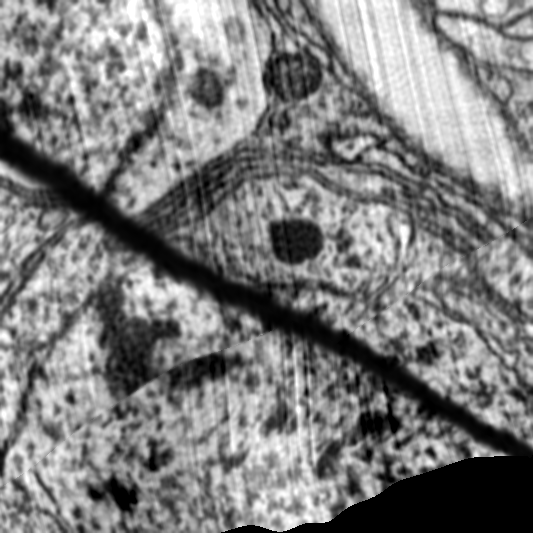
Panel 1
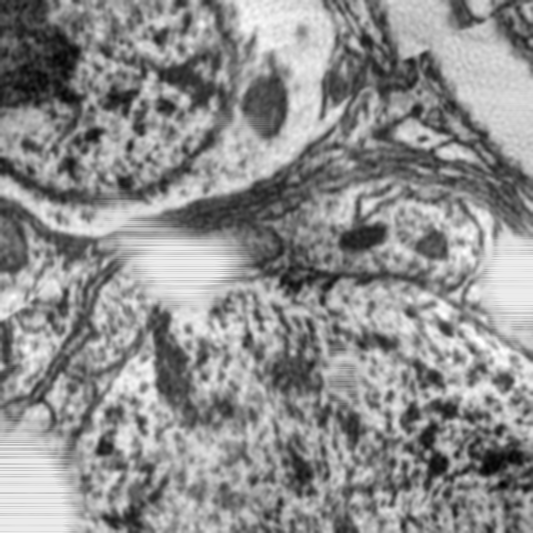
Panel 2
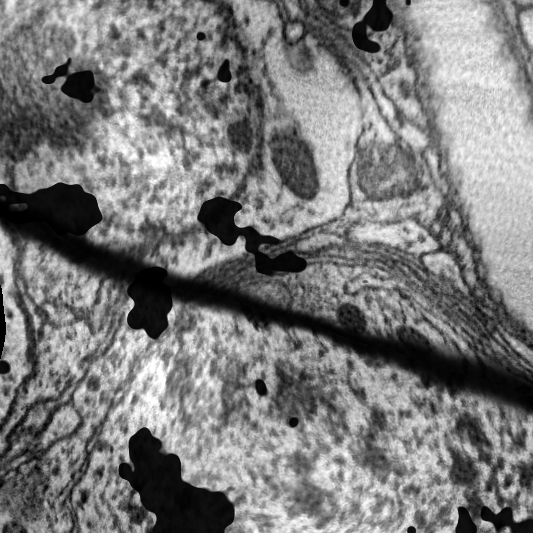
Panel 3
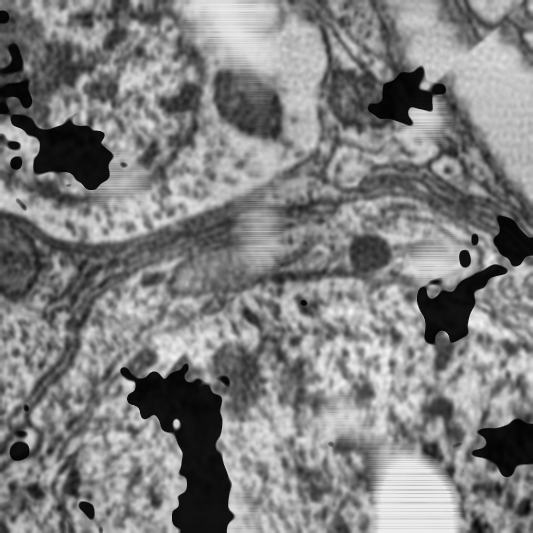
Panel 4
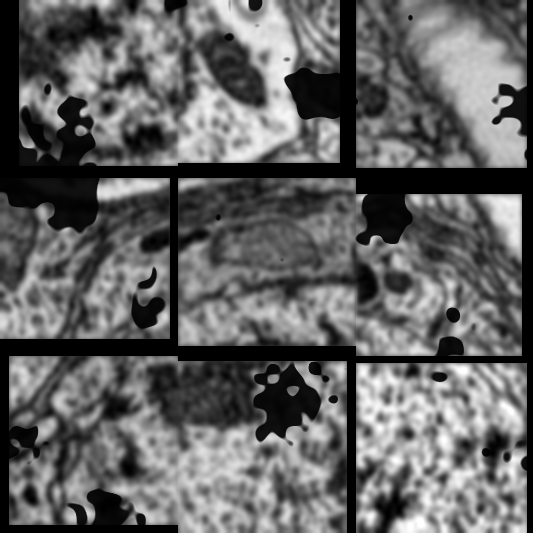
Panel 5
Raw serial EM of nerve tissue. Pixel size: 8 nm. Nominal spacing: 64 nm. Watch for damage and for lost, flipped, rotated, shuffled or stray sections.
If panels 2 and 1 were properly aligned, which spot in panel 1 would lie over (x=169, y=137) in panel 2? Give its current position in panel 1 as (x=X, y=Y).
(x=98, y=134)

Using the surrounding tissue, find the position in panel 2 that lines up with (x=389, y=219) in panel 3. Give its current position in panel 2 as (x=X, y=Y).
(x=393, y=115)

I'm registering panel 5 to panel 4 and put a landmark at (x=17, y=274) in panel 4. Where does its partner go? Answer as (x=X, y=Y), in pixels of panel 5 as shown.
(x=12, y=236)

